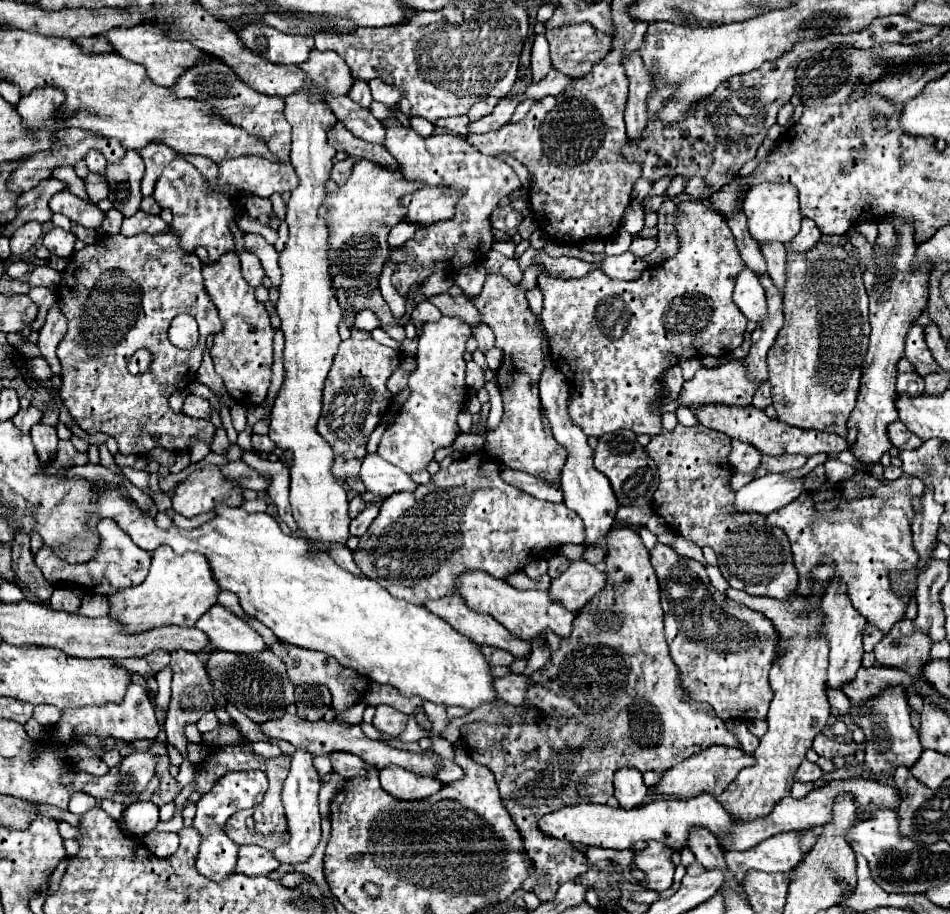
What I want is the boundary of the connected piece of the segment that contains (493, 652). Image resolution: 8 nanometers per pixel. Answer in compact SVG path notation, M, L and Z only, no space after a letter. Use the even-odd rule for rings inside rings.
M480 646L484 658L488 658L488 664L492 666L510 666L514 662L514 656L504 652L504 650L496 650L496 648L490 648L490 646Z

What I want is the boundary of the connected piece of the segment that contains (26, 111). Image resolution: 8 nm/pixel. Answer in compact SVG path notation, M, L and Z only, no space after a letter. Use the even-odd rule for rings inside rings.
M44 86L44 90L34 90L32 94L22 96L16 108L26 128L42 130L54 124L54 114L62 104L64 104L64 92L56 90L54 86Z

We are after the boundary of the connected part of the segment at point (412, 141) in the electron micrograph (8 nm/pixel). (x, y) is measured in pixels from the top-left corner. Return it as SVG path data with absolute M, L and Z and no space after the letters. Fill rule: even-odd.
M388 118L382 124L386 128L384 146L400 162L400 168L408 180L420 180L428 186L452 186L464 192L458 200L452 220L418 230L414 240L408 240L402 246L410 260L406 264L400 264L400 268L392 274L392 282L396 290L404 296L418 282L424 282L434 272L434 266L440 266L446 274L454 276L462 266L470 266L472 262L486 256L492 250L494 240L490 232L492 226L488 222L490 212L500 204L504 196L508 196L522 184L508 164L494 156L484 156L476 152L476 148L460 136L454 136L450 132L438 132L424 138L412 128L402 126L396 118Z

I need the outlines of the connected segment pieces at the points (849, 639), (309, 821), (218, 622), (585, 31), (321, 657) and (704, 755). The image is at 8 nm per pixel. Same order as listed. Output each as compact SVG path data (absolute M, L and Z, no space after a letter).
M832 582L822 598L822 610L826 612L826 626L824 626L824 636L830 642L830 666L828 666L828 688L842 688L846 682L850 682L858 668L862 666L862 634L864 628L868 626L868 620L852 606L848 592L844 590L842 582Z
M296 750L290 766L290 774L283 784L282 804L288 818L288 842L284 850L274 850L276 860L282 864L306 862L320 842L320 814L318 814L318 790L321 781L318 772L312 768L312 756L304 750Z
M214 604L198 622L196 628L210 636L210 642L218 650L258 656L264 650L262 636L252 630L242 618L234 616L228 608Z
M588 22L546 30L546 38L550 42L552 66L568 78L588 74L612 50L612 38Z
M278 642L274 646L270 646L272 652L286 664L288 668L288 676L294 684L304 684L304 682L316 682L316 684L326 684L332 692L332 708L336 712L344 712L346 708L350 708L352 704L356 704L360 700L360 696L364 696L366 688L368 688L368 678L360 676L358 672L344 668L340 662L336 662L336 658L324 654L324 652L312 652L312 650L304 650L304 648L296 648L292 644L284 644Z
M710 746L708 750L702 750L700 754L694 754L692 758L676 764L672 770L662 774L662 782L656 784L656 792L662 796L672 798L690 798L702 792L708 792L712 796L720 796L728 784L734 782L736 774L742 768L748 768L752 764L752 754L742 752L740 748L728 748L728 746Z

